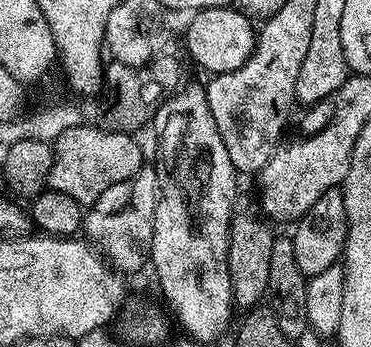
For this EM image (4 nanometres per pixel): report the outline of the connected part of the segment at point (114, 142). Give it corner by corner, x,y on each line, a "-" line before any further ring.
83,123
62,131
51,142
52,166
47,188
62,191
62,195
70,195
70,199
79,205
92,206
98,195
106,191
106,187
114,187
114,183
130,179
130,175
134,175
145,164
144,153
136,139
131,133
111,133
97,129
92,123

